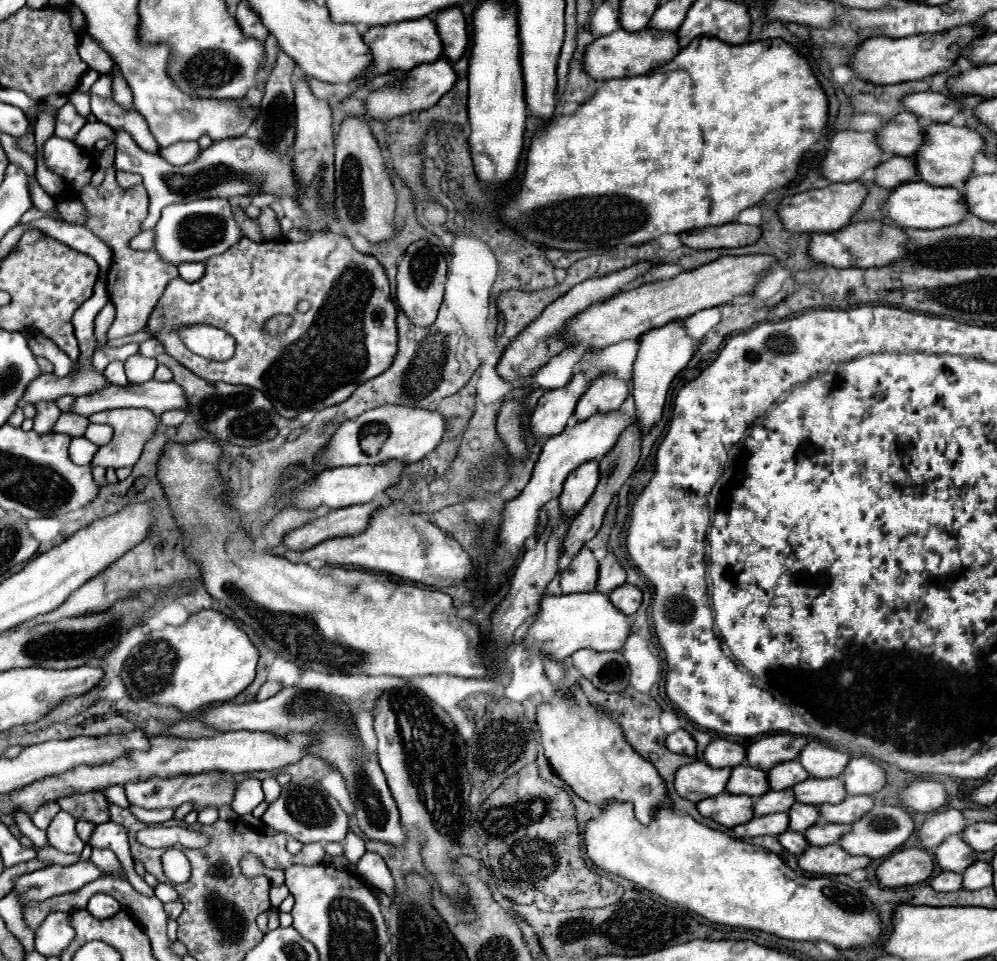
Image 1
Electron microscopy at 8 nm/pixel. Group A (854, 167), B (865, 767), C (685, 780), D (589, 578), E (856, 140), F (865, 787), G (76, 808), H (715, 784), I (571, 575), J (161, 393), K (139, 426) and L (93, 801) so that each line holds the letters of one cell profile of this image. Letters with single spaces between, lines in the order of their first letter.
A E
B F
C H
D I
G L
J
K

